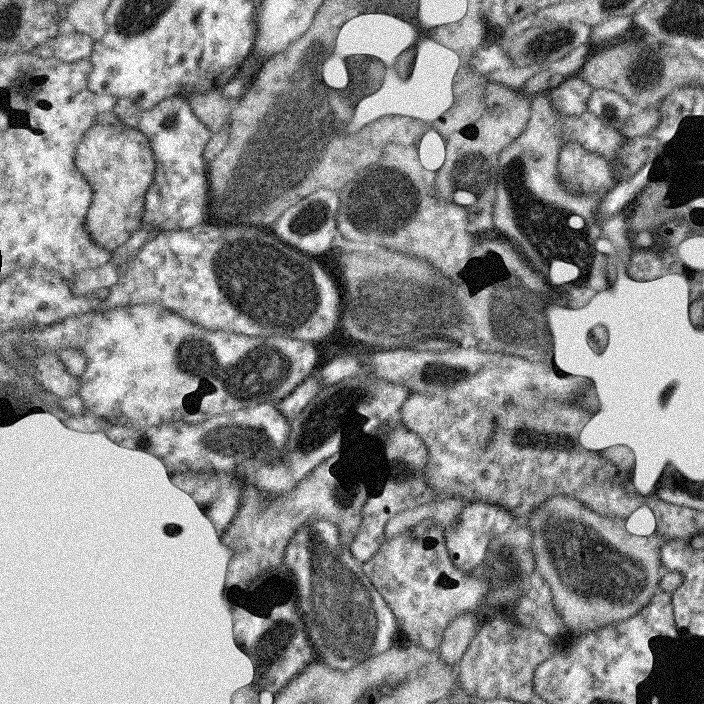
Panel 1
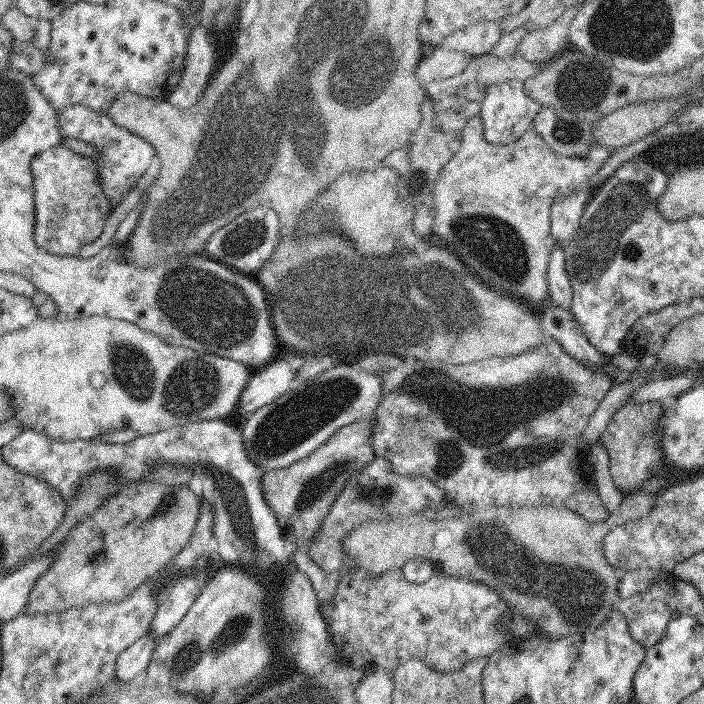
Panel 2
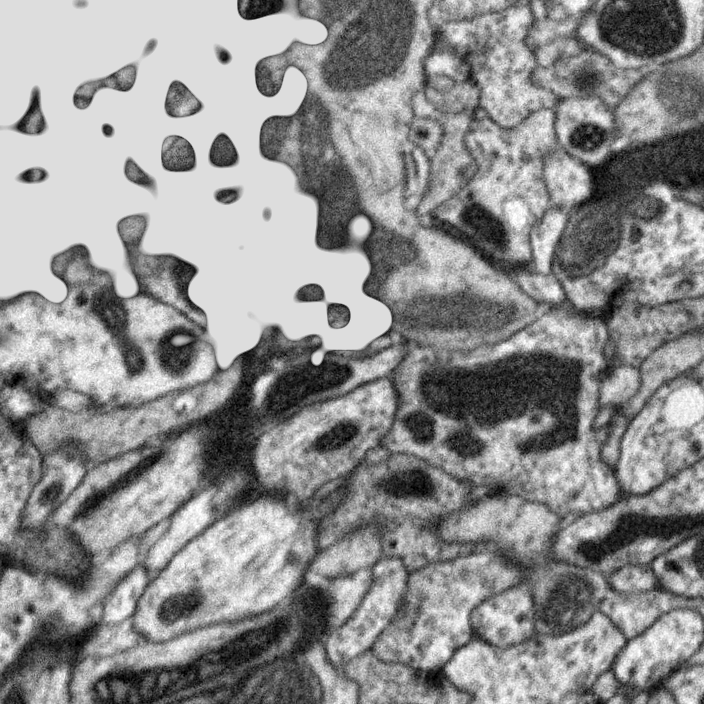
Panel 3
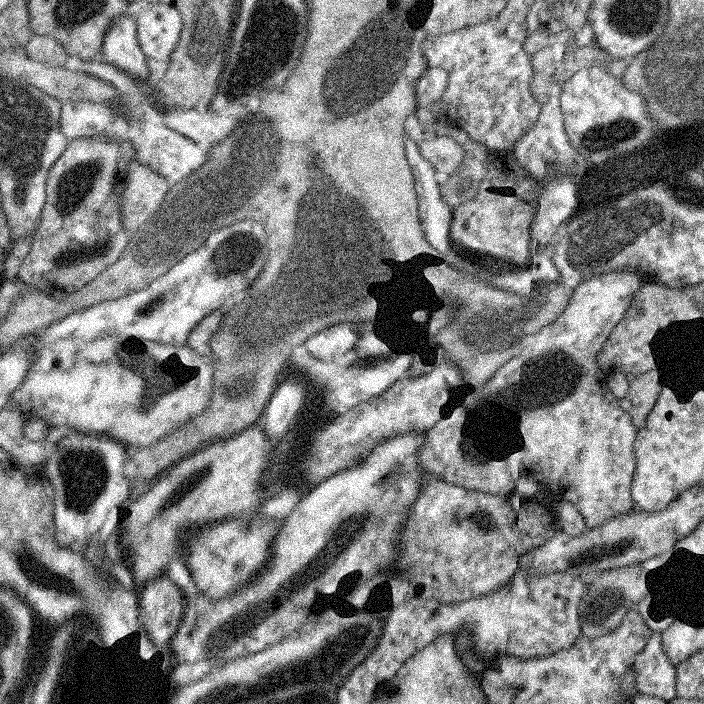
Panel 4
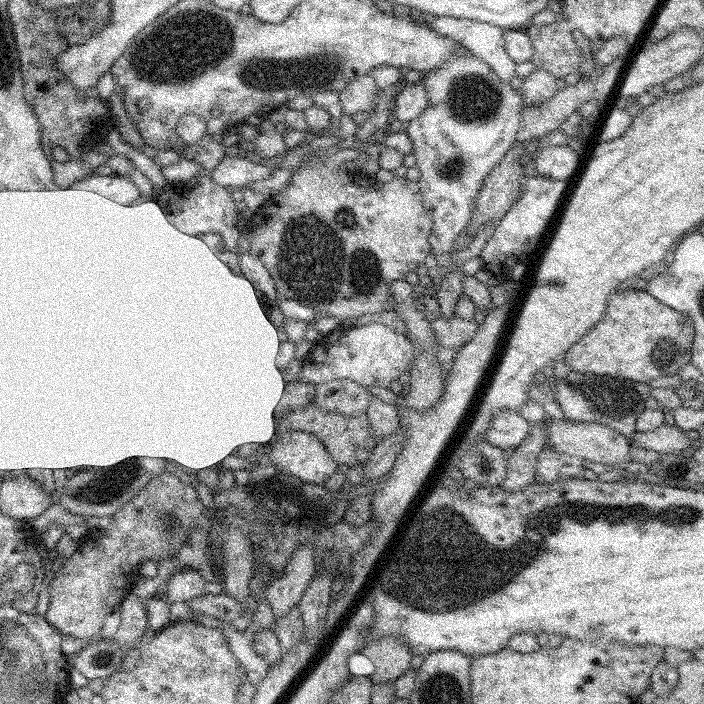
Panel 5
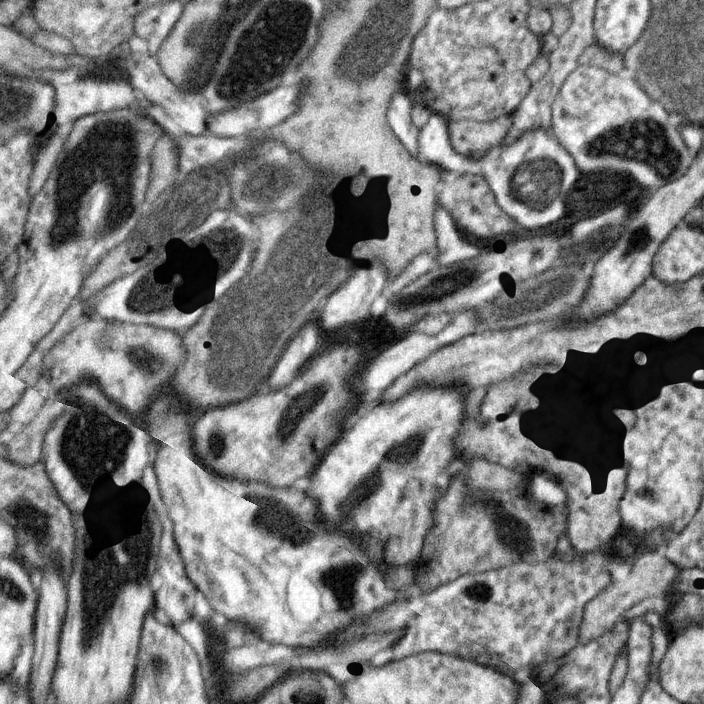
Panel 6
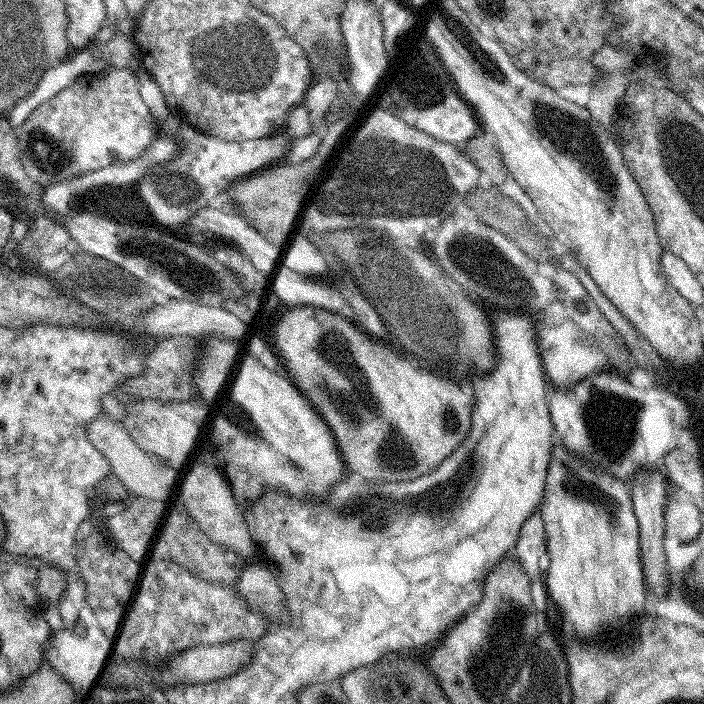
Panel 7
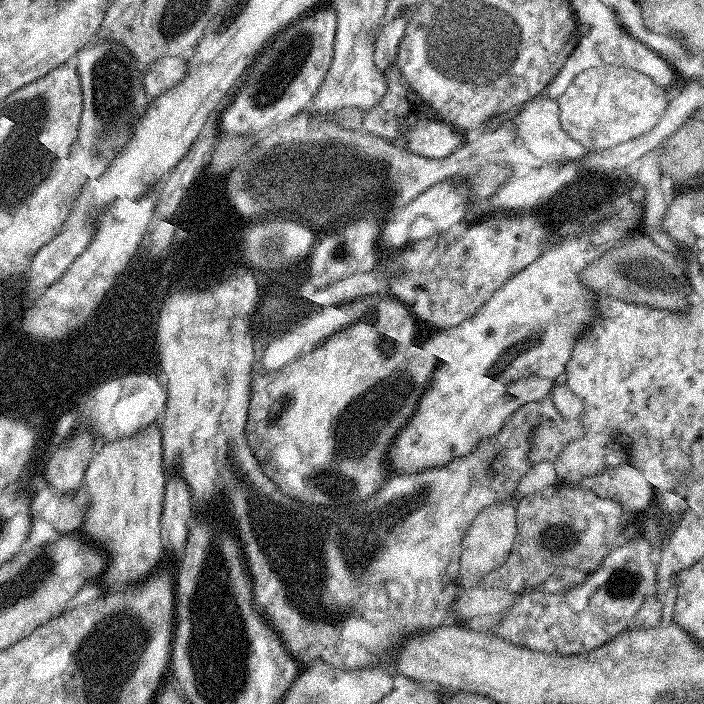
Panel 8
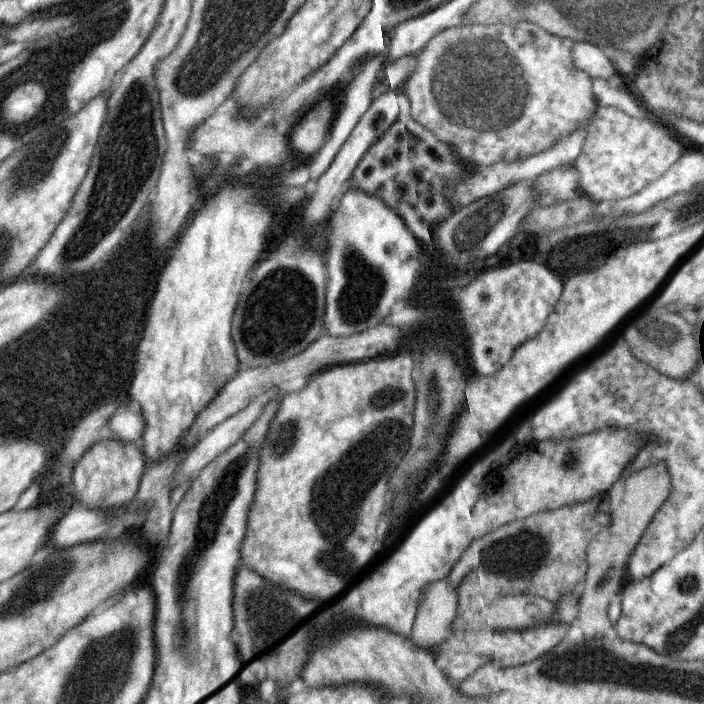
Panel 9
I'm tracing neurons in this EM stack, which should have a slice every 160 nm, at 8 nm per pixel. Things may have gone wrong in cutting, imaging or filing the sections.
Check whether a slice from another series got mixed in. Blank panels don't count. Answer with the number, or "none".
5

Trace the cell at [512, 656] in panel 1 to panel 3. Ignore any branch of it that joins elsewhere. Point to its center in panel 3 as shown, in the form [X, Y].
[383, 684]

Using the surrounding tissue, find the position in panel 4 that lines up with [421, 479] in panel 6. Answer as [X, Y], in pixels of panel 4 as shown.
[428, 493]

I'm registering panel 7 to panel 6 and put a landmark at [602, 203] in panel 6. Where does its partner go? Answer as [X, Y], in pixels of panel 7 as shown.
[103, 213]

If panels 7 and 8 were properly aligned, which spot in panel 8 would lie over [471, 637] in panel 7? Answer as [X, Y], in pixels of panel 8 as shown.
[237, 647]

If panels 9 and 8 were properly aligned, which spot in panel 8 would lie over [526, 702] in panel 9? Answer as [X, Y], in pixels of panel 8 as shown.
[589, 680]

